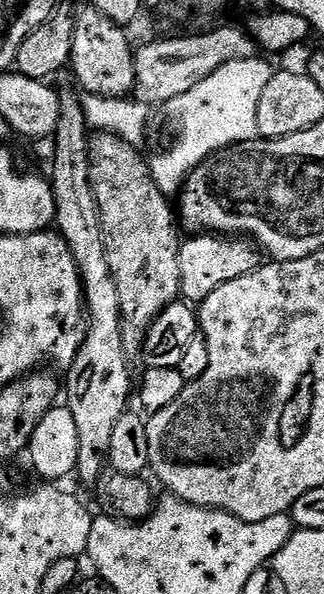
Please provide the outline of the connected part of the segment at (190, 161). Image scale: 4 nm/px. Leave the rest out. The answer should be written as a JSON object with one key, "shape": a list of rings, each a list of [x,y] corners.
{"shape":[[[261,57],[229,61],[190,92],[164,105],[168,125],[180,131],[169,149],[149,163],[151,174],[162,193],[167,197],[174,196],[184,186],[189,173],[215,152],[232,147],[234,143],[258,138],[255,109],[259,107],[259,97],[263,97],[263,89],[267,89],[267,81],[271,81],[274,73],[274,68],[269,68]]]}

